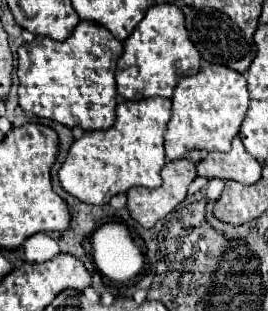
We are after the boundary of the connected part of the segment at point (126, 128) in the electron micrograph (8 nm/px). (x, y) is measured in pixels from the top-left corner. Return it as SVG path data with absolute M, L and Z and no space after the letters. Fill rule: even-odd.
M147 98L119 104L117 120L109 130L85 132L73 142L63 166L59 168L61 188L91 206L107 204L111 196L125 194L133 186L159 188L163 184L159 172L165 166L163 142L169 120L171 100L167 98Z

